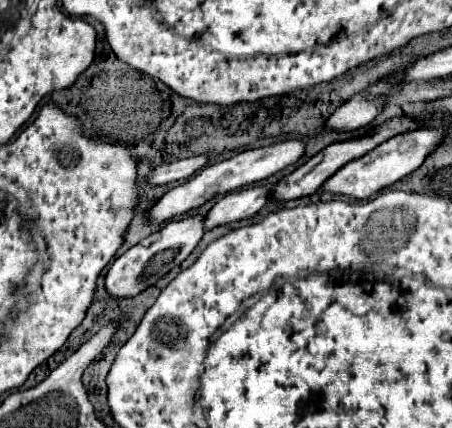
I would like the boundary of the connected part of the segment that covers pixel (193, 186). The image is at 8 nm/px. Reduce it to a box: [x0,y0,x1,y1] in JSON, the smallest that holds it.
[149,139,305,223]

